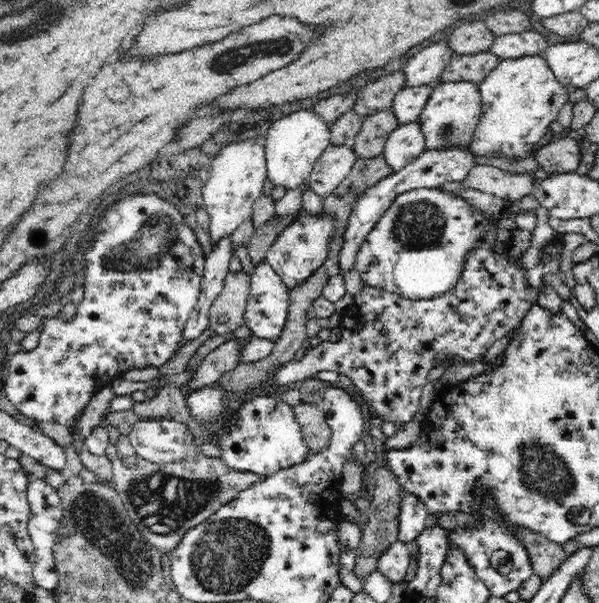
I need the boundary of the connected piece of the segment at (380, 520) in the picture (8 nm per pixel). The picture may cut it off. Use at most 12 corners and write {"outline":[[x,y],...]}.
{"outline":[[385,467],[375,471],[353,573],[365,580],[398,541],[399,490]]}

